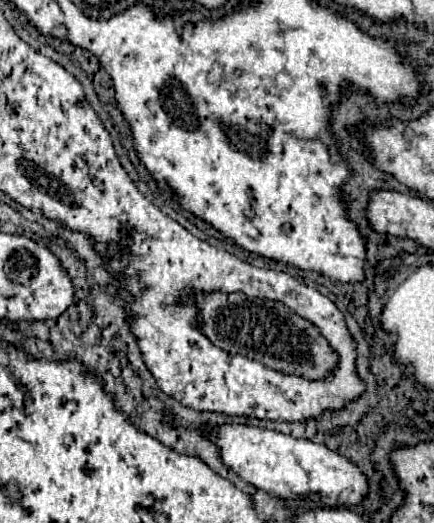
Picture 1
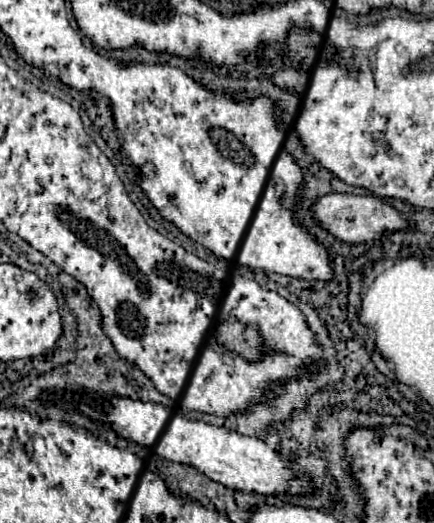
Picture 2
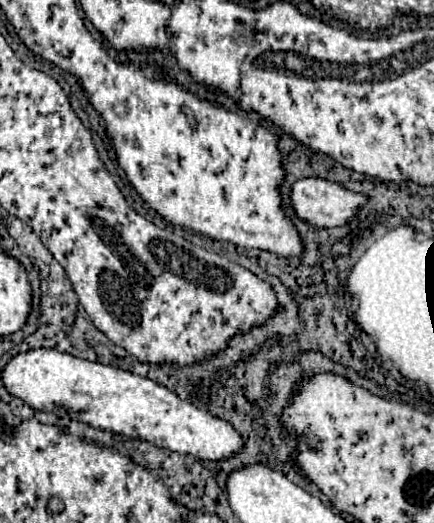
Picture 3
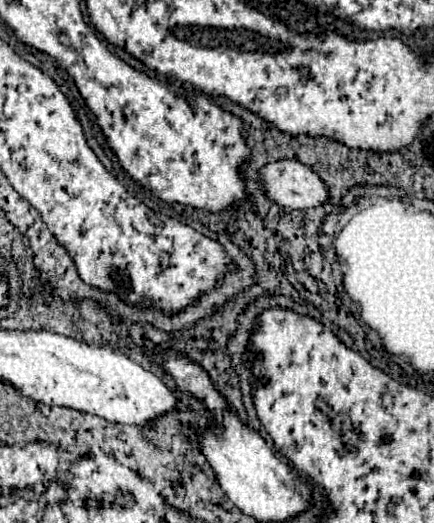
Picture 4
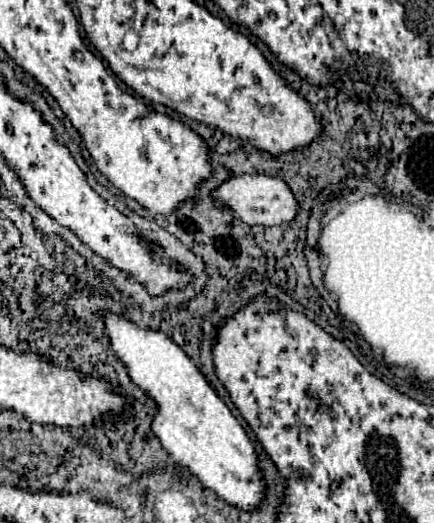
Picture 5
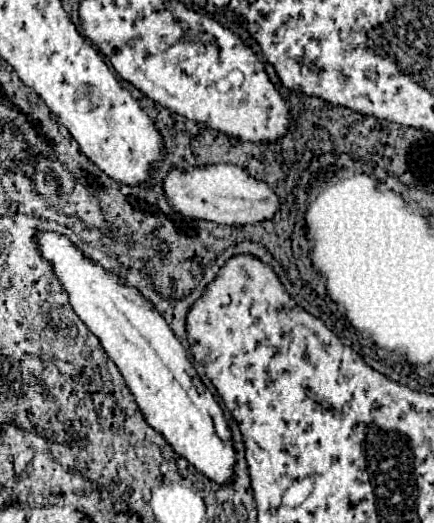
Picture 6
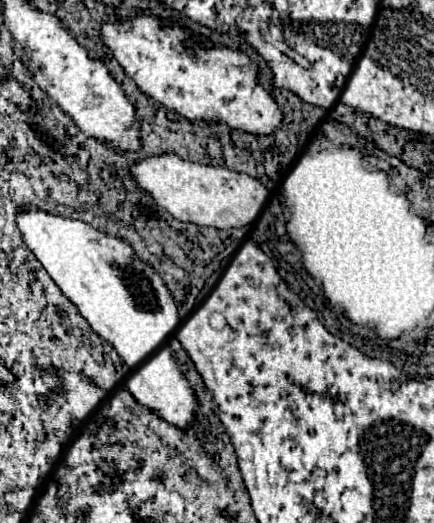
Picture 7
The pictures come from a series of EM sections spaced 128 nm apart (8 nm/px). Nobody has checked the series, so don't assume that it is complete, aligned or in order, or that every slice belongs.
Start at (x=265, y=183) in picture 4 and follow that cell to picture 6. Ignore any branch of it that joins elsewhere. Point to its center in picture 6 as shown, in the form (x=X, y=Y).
(x=225, y=194)

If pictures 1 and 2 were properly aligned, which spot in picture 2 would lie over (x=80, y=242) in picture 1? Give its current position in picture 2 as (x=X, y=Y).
(x=93, y=268)

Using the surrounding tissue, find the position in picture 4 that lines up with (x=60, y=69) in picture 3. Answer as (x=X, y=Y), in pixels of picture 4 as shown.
(x=56, y=52)

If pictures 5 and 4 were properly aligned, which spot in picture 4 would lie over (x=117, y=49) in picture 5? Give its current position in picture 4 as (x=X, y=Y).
(x=119, y=28)

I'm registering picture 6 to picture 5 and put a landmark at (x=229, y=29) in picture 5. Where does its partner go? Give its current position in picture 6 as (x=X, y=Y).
(x=232, y=28)

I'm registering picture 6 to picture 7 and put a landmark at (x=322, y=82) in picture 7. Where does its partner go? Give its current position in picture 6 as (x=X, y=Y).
(x=311, y=75)

